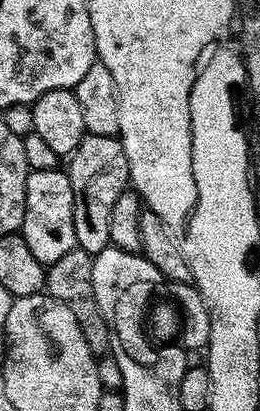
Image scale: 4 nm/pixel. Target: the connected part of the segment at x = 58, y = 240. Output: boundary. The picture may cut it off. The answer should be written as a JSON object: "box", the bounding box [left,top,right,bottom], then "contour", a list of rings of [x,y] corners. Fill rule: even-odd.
{"box":[21,168,76,267],"contour":[[[62,168],[49,171],[30,170],[25,183],[25,215],[21,235],[29,243],[29,251],[37,255],[44,267],[53,264],[61,255],[76,248],[73,231],[73,187]]]}

